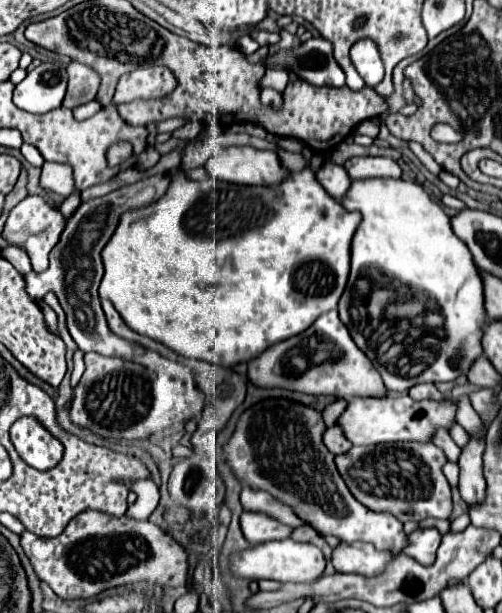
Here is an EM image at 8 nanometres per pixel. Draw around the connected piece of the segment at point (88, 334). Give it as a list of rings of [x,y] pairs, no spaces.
[[[152,175],[152,177],[146,177],[138,183],[132,183],[126,189],[120,187],[104,197],[82,201],[80,207],[66,221],[66,229],[62,231],[60,241],[50,251],[50,267],[38,275],[32,275],[32,273],[24,275],[26,293],[30,295],[30,299],[38,301],[48,291],[52,291],[58,297],[58,301],[66,313],[66,319],[68,319],[68,331],[70,331],[72,339],[76,341],[76,345],[84,353],[96,351],[102,355],[116,355],[116,357],[124,357],[128,361],[142,363],[150,369],[156,365],[158,353],[144,349],[136,343],[130,343],[126,339],[120,339],[120,337],[112,335],[112,331],[108,329],[106,317],[104,317],[104,311],[102,311],[100,299],[98,299],[98,285],[100,285],[100,279],[104,273],[100,253],[102,253],[104,245],[108,243],[108,239],[112,237],[114,229],[118,227],[120,215],[124,211],[132,211],[132,209],[144,207],[146,203],[160,199],[166,193],[168,183],[170,183],[168,175]]]

